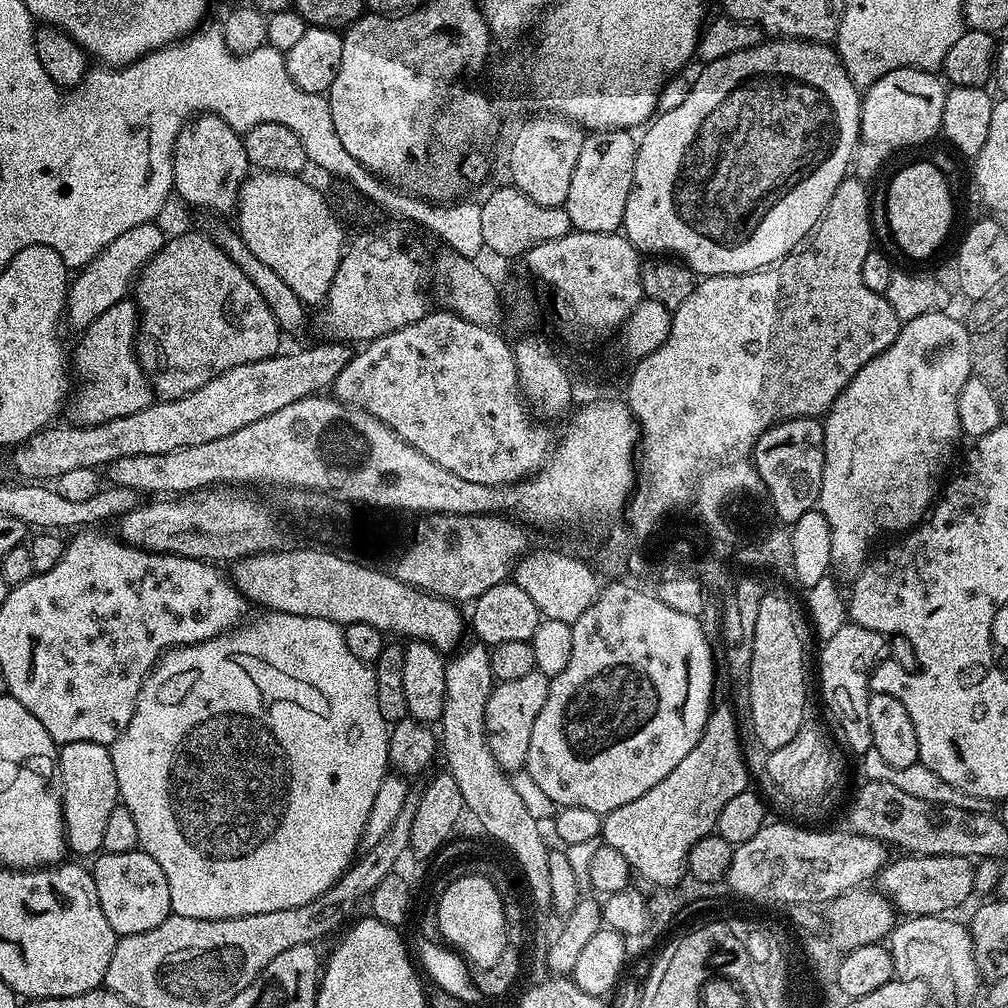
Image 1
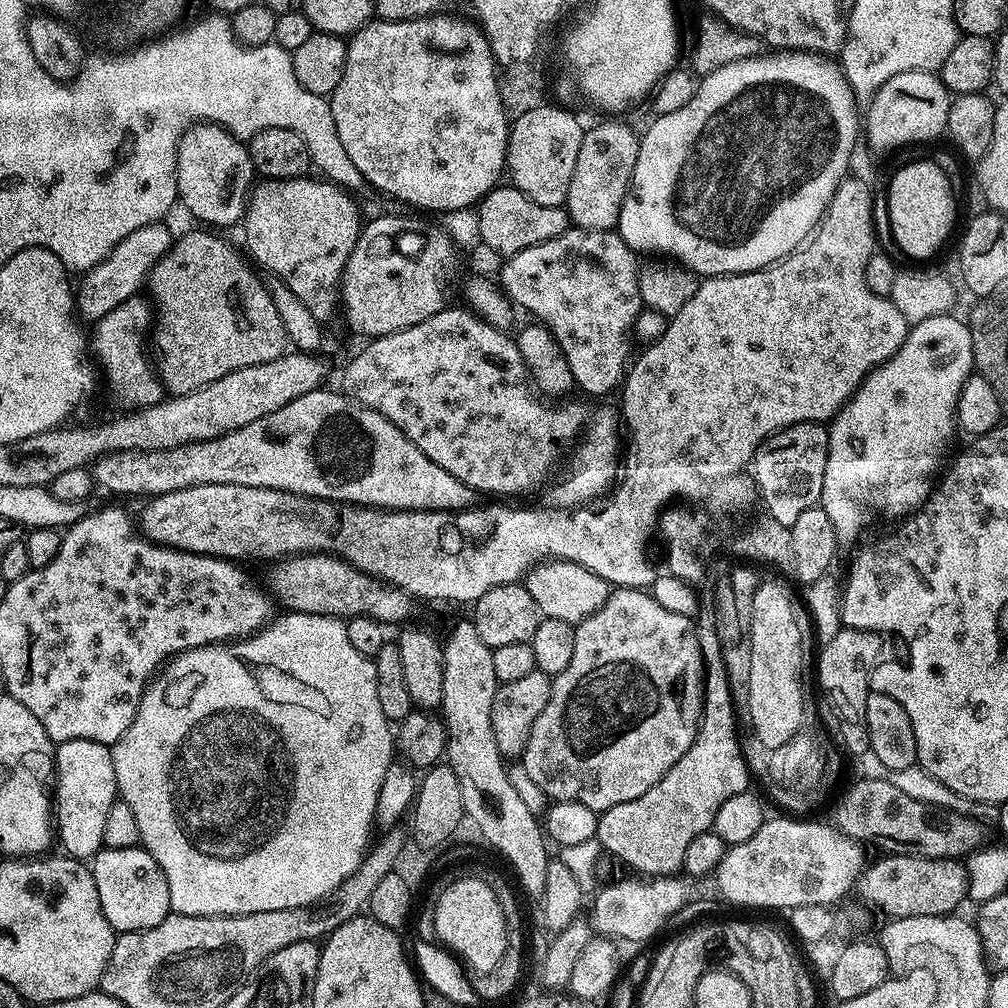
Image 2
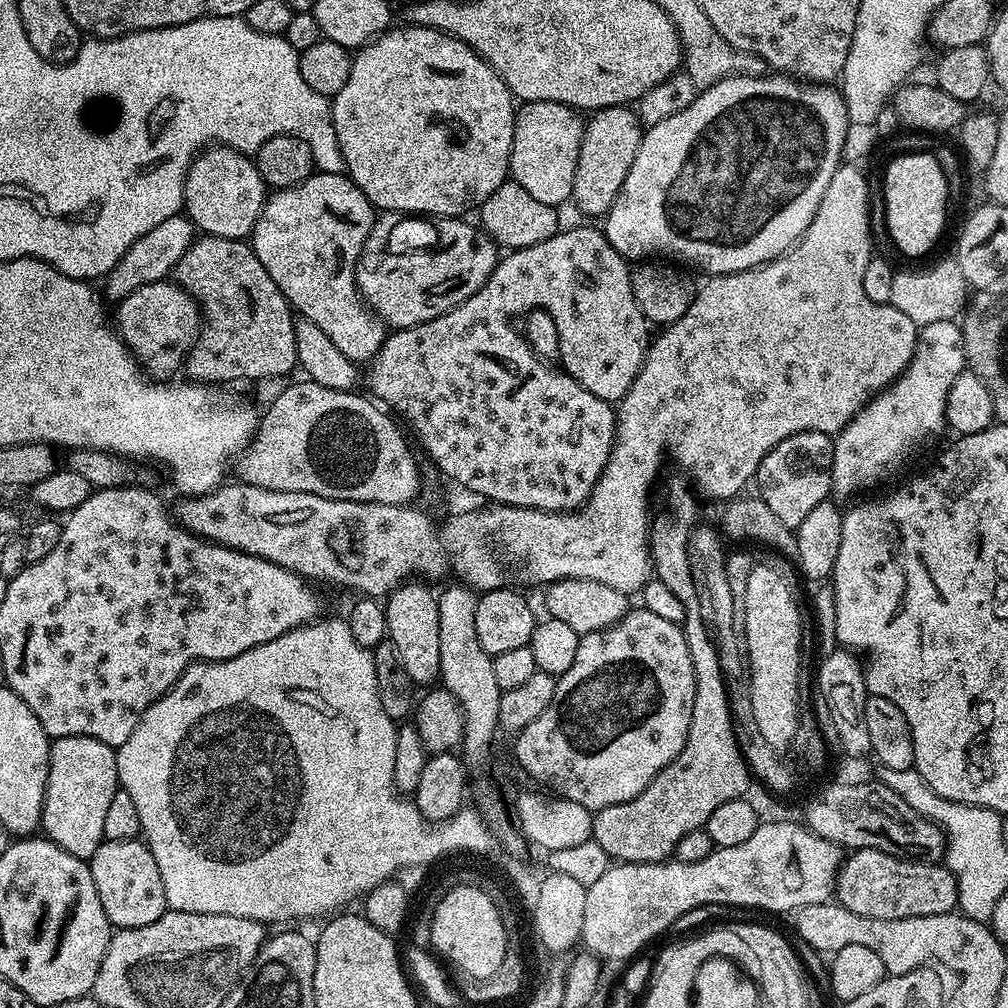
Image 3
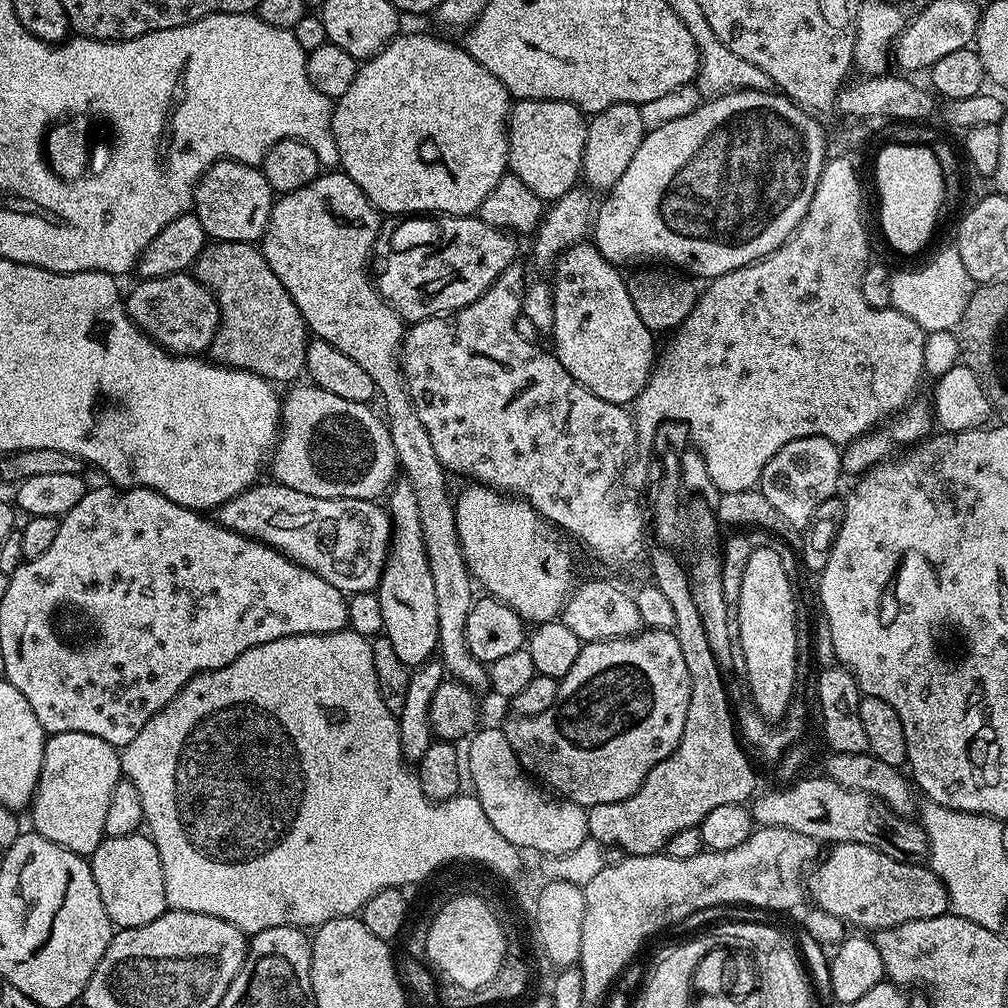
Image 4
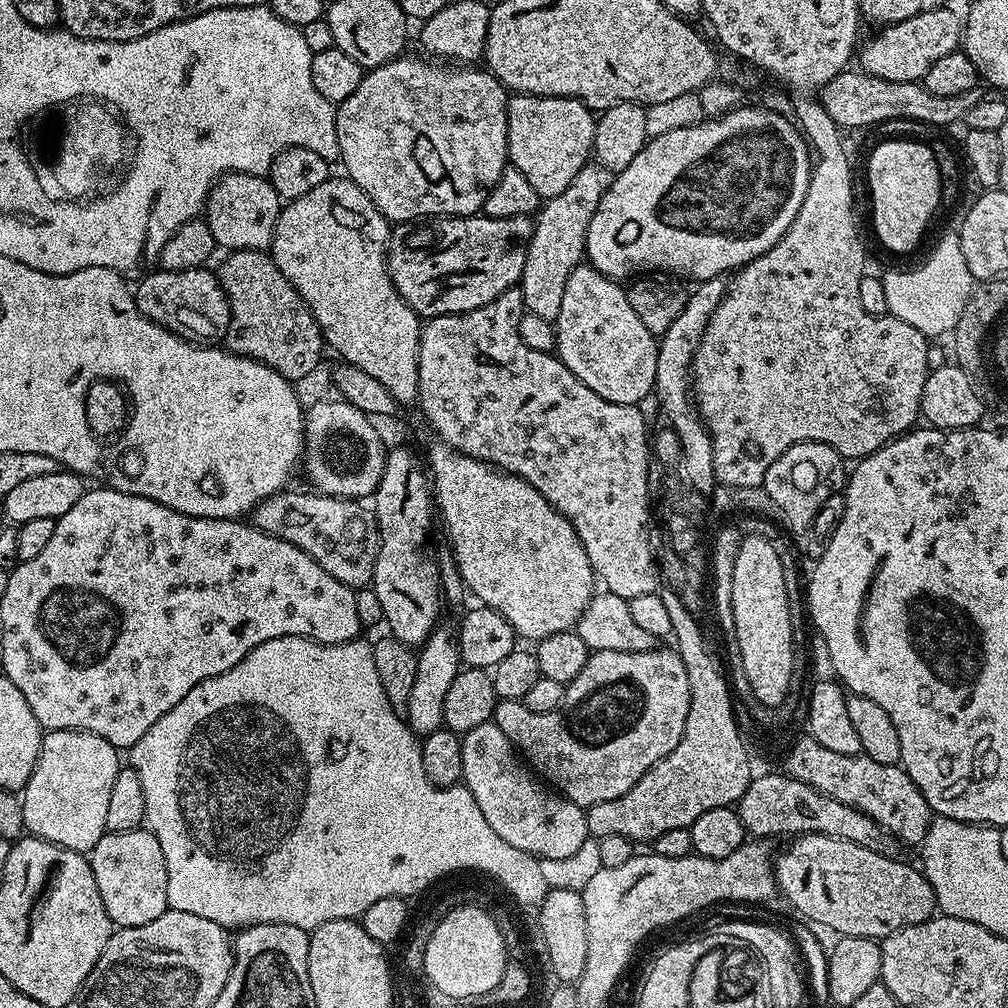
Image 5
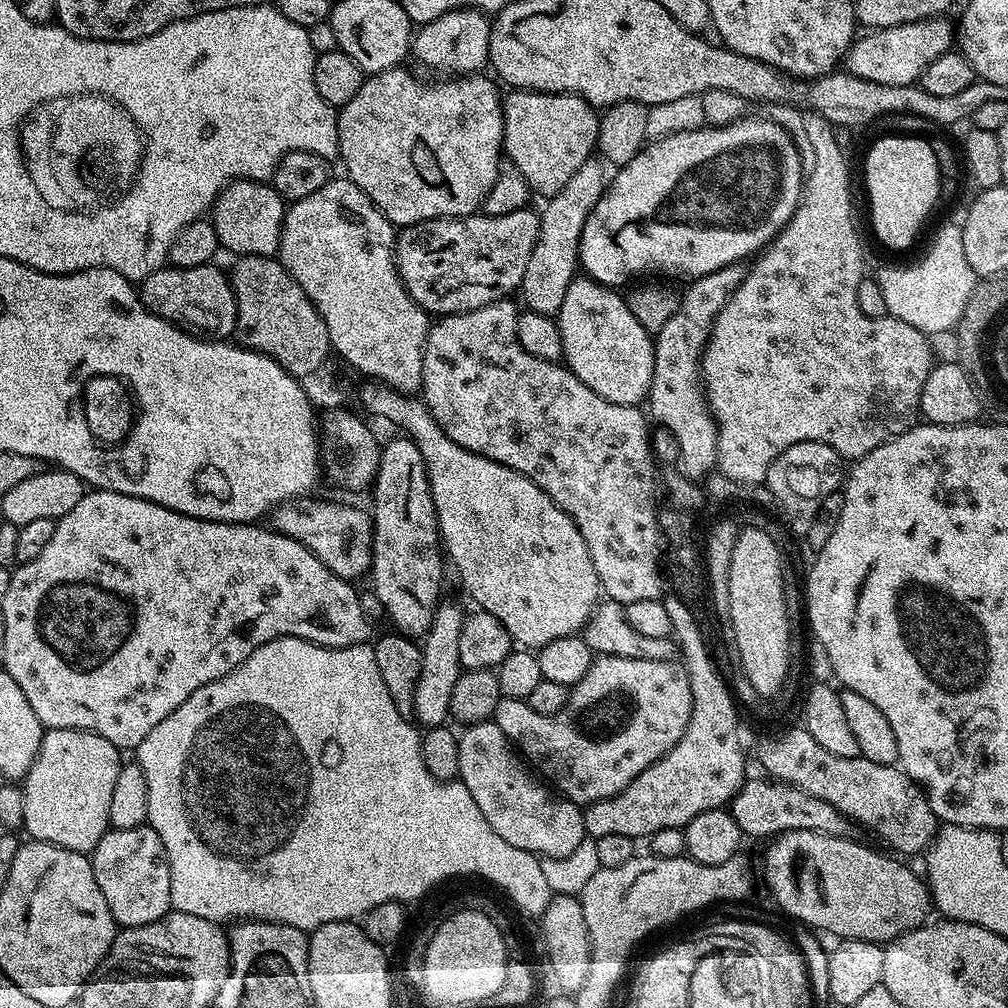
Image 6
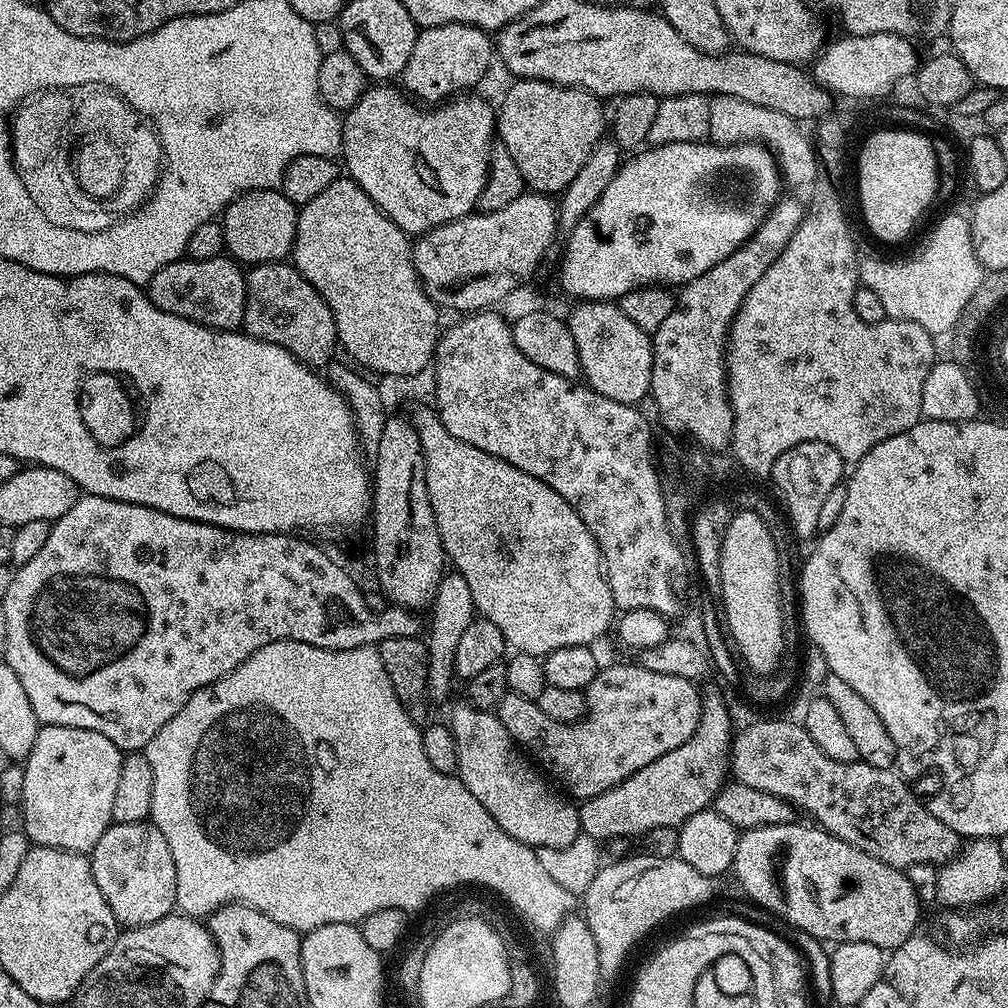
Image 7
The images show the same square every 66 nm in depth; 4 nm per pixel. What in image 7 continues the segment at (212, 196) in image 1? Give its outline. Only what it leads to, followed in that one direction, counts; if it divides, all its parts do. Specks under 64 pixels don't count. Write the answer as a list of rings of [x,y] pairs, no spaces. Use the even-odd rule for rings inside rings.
[[[257,188],[254,192],[243,192],[222,213],[224,247],[227,255],[244,266],[274,264],[287,261],[292,250],[292,243],[296,240],[297,211],[297,205],[292,204],[290,198],[286,198],[277,189]]]

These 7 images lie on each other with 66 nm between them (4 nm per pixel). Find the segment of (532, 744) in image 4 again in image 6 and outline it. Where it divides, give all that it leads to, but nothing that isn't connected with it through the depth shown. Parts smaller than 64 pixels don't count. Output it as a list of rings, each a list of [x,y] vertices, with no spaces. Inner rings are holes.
[[[597,655],[592,661],[590,670],[586,670],[586,678],[582,678],[582,682],[572,685],[568,694],[568,705],[558,714],[554,714],[553,716],[538,714],[538,710],[534,710],[528,704],[527,700],[515,700],[514,698],[505,696],[498,702],[498,706],[492,715],[492,720],[498,726],[498,730],[502,730],[502,734],[506,734],[508,743],[516,749],[517,753],[519,753],[519,755],[523,757],[523,759],[527,761],[557,793],[559,793],[559,795],[572,800],[575,804],[587,806],[598,802],[602,798],[610,798],[614,794],[618,794],[633,778],[638,774],[642,774],[642,770],[646,770],[651,764],[658,762],[658,758],[662,758],[667,754],[682,738],[682,734],[686,730],[686,722],[690,722],[691,709],[690,678],[684,672],[683,663]]]

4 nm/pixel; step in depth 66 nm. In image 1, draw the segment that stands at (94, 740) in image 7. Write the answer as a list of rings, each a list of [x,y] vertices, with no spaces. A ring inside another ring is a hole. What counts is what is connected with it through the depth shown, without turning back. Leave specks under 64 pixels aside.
[[[70,742],[63,745],[58,752],[58,795],[64,809],[64,839],[69,853],[77,852],[80,856],[92,858],[102,849],[104,827],[110,810],[120,800],[118,778],[114,774],[114,762],[109,745],[98,742]]]

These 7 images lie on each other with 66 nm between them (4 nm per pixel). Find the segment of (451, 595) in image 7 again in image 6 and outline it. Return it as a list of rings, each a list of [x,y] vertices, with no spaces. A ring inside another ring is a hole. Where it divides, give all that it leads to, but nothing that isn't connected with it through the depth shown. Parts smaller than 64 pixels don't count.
[[[447,602],[437,604],[434,618],[430,622],[428,631],[422,637],[420,649],[422,670],[418,674],[418,686],[414,690],[412,711],[415,719],[425,729],[441,727],[447,721],[444,719],[449,719],[452,710],[450,698],[454,694],[454,682],[458,682],[462,671],[458,658],[458,641],[462,635],[465,615],[465,609],[460,609],[456,604],[447,604]]]

